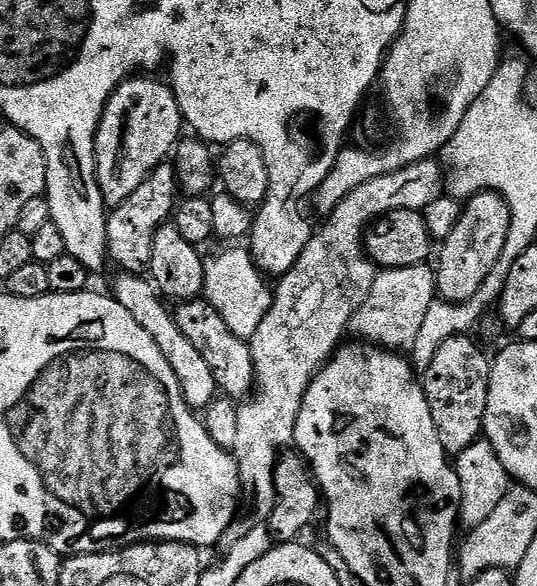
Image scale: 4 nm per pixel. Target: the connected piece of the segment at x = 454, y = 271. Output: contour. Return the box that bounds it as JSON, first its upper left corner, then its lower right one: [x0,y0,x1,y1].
[437,193,511,304]

